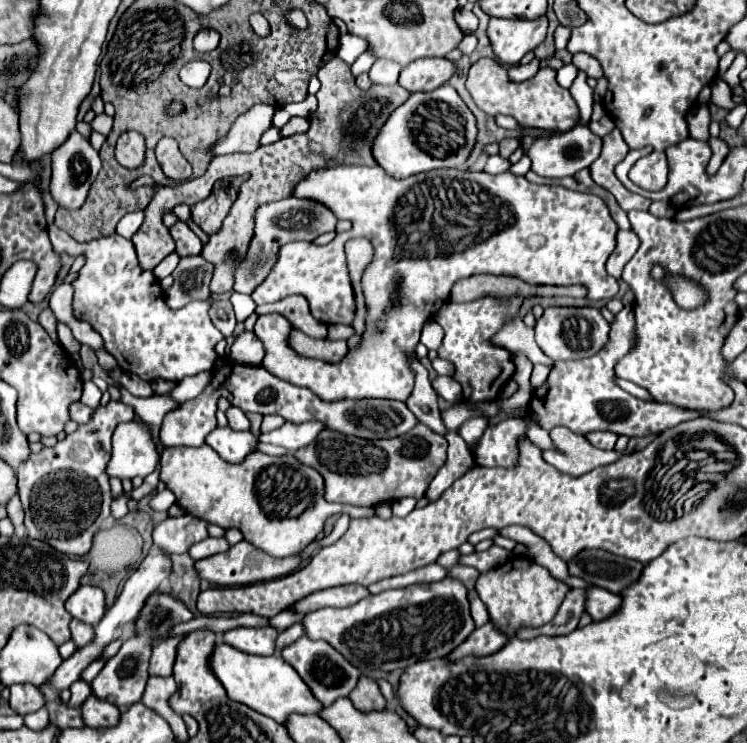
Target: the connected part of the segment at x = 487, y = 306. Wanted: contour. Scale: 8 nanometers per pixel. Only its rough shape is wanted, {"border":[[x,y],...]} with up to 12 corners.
{"border":[[521,298],[447,302],[437,352],[471,404],[495,400],[515,372],[489,338]]}

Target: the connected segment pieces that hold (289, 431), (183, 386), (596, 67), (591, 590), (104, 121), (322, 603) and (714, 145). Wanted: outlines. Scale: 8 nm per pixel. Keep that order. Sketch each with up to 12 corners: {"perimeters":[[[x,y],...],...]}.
{"perimeters":[[[323,422],[283,424],[259,440],[299,450],[325,430]],[[211,372],[181,380],[169,396],[187,402],[203,392]],[[587,53],[574,54],[572,63],[588,78],[599,79],[603,70]],[[585,588],[585,612],[595,620],[611,616],[621,596],[603,588]],[[105,112],[97,114],[91,128],[103,136],[111,132],[113,118]],[[337,586],[305,596],[293,610],[347,608],[367,596],[365,586]],[[709,138],[713,150],[707,172],[715,174],[723,160],[729,148],[721,138]]]}

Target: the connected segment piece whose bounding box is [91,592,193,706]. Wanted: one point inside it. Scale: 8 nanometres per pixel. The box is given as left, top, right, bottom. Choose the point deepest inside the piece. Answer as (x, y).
(122, 680)

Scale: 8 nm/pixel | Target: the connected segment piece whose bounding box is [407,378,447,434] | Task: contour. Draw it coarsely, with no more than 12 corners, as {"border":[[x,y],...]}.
{"border":[[429,378],[415,380],[407,408],[433,432],[447,434]]}

